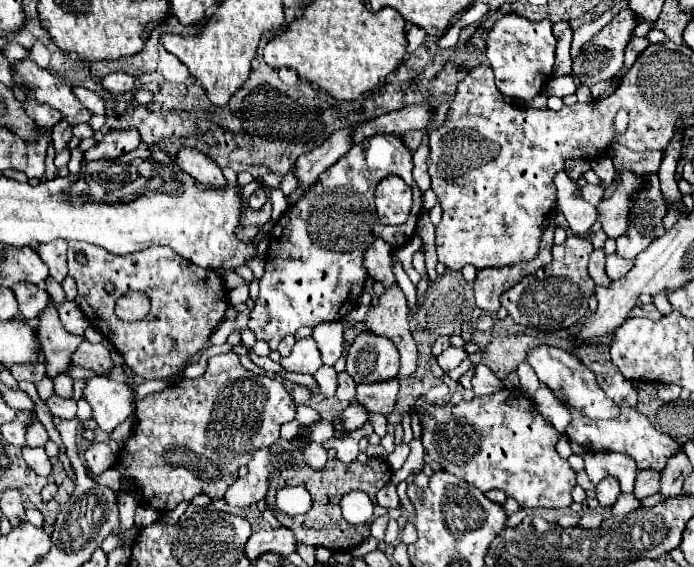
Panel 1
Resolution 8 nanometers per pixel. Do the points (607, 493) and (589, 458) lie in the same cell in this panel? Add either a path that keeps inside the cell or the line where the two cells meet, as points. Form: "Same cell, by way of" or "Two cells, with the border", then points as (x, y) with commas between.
Two cells, with the border (597, 483), (600, 482), (600, 480), (603, 480), (605, 478), (605, 475), (615, 476), (620, 481), (621, 492)

